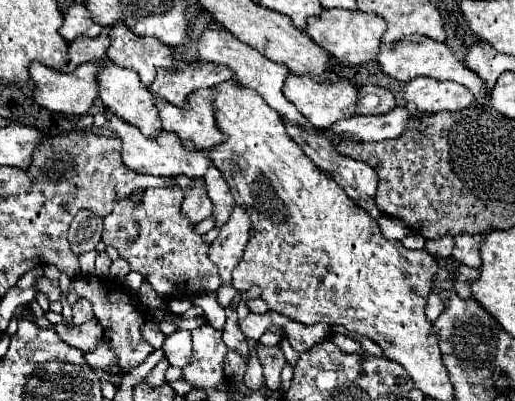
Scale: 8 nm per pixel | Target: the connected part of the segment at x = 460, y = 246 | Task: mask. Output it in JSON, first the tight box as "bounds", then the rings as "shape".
{"bounds":[452,234,482,268],"shape":[[[460,234],[454,238],[454,250],[452,250],[452,258],[466,264],[466,266],[472,266],[472,268],[478,268],[480,266],[480,242],[482,242],[482,236],[480,234]]]}

